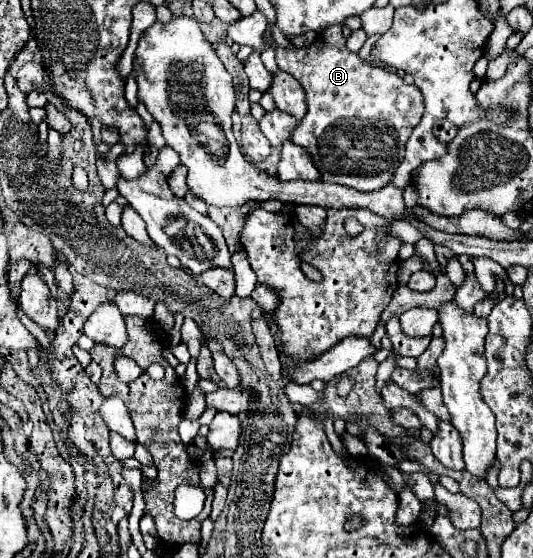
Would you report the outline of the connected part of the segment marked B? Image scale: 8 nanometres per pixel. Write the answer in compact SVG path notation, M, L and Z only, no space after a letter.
M340 25L324 29L310 45L303 47L276 47L276 63L302 85L307 102L306 117L292 131L294 143L306 147L322 175L322 181L354 187L358 191L378 191L392 181L394 171L404 159L404 149L410 133L420 123L424 113L424 97L416 85L404 83L398 73L382 67L372 67L346 47Z

